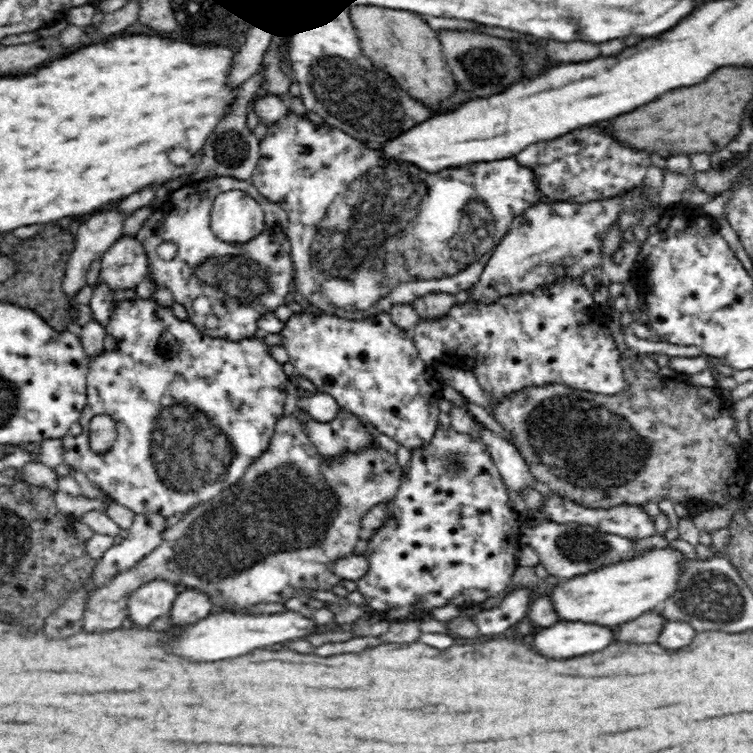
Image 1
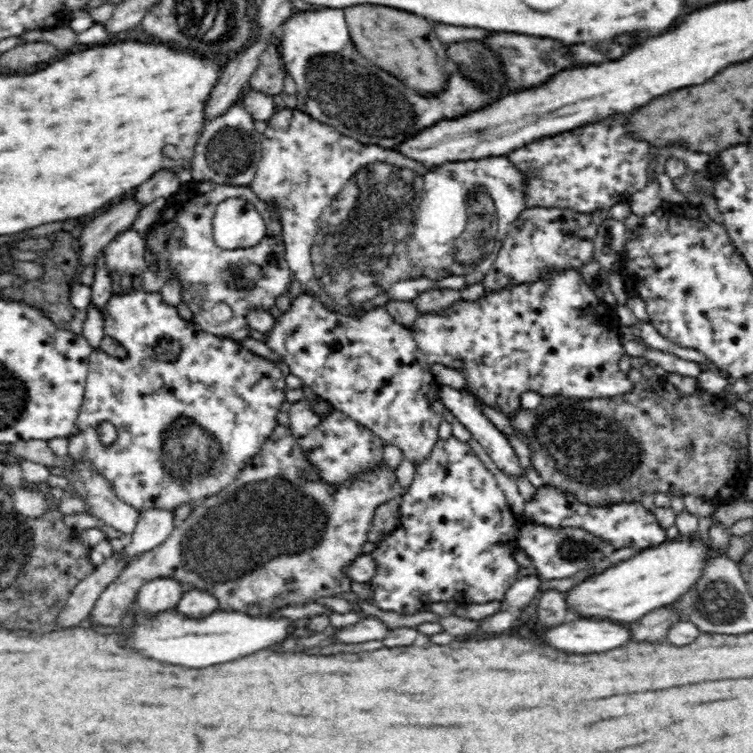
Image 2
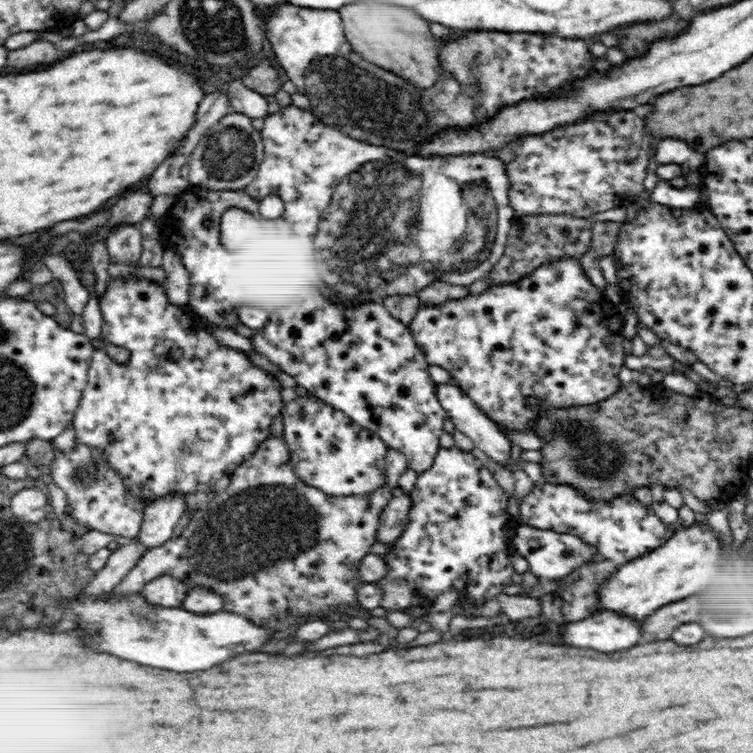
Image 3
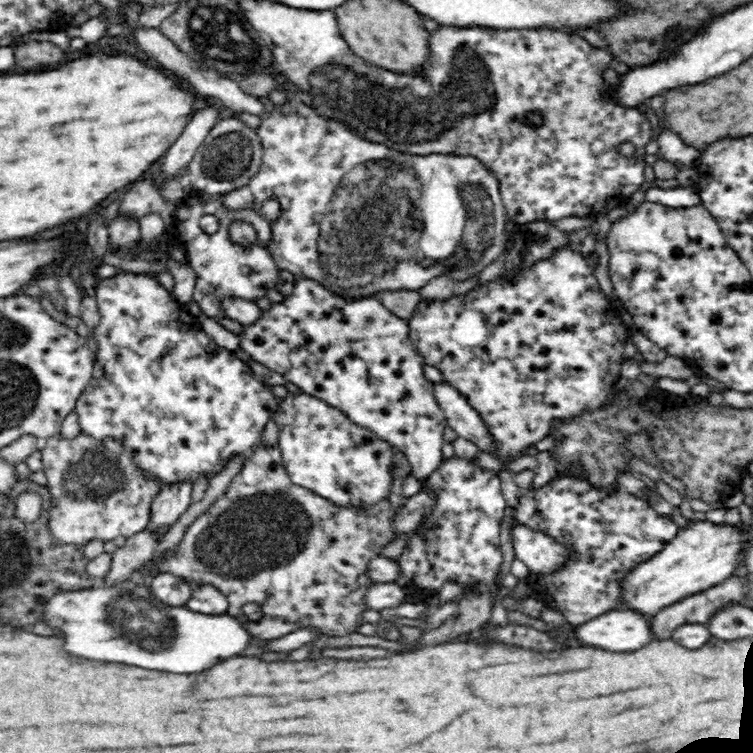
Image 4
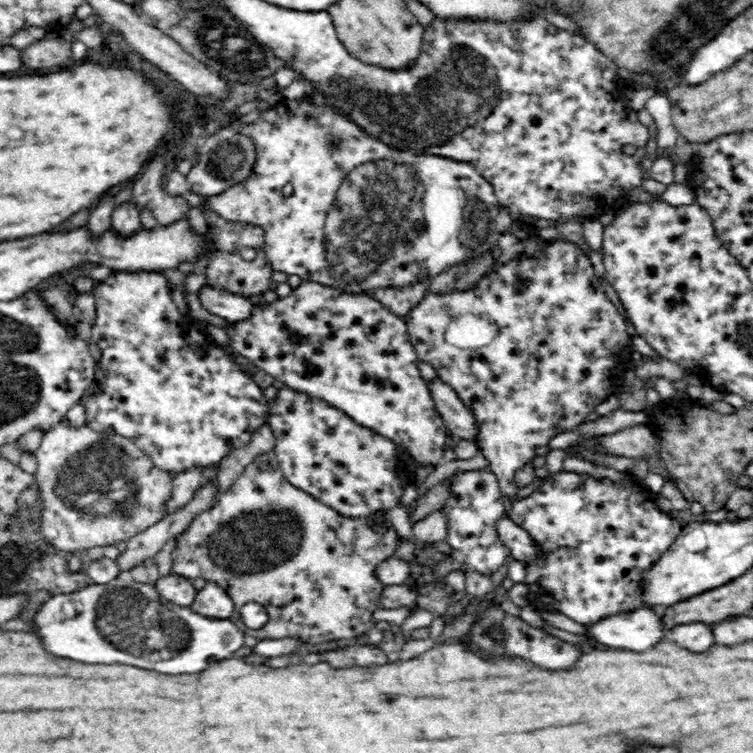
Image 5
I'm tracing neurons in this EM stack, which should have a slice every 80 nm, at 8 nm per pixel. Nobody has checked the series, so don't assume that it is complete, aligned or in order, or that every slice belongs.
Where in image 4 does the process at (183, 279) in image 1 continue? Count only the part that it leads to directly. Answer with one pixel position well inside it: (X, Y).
(225, 270)

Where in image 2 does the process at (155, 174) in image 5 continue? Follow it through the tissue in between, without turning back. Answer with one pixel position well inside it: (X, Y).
(102, 231)

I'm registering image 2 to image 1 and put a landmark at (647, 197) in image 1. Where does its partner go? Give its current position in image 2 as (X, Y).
(647, 197)

